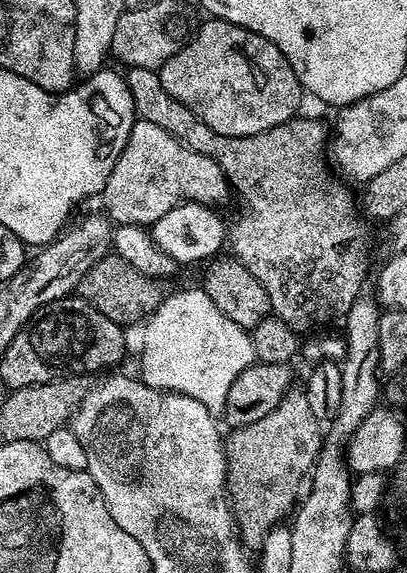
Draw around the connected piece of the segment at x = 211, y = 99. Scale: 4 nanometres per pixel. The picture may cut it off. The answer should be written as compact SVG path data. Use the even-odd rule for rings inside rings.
M214 17L206 21L208 23L198 24L191 40L176 55L169 57L158 70L161 85L165 85L165 93L181 101L181 105L185 105L201 121L205 121L205 125L209 125L213 133L225 137L249 137L265 133L265 129L273 129L285 121L296 118L300 114L299 102L305 99L305 92L281 49L277 49L273 41L241 29L229 21L221 21ZM246 51L251 55L263 55L263 71L258 71L243 56Z

